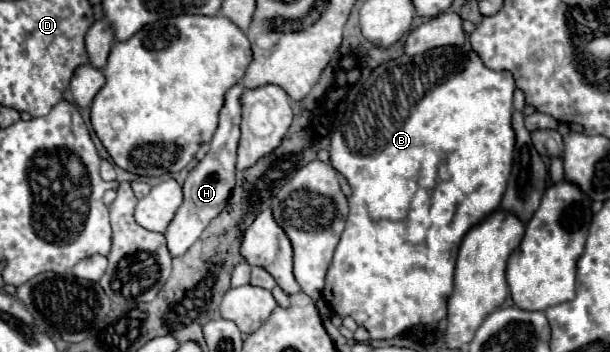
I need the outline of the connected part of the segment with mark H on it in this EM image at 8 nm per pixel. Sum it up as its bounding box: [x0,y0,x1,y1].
[165,85,243,257]

